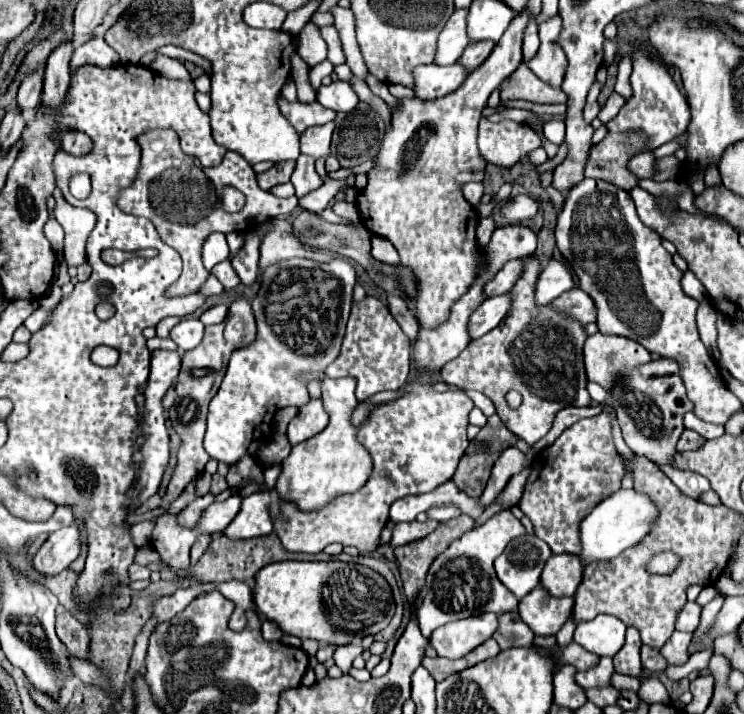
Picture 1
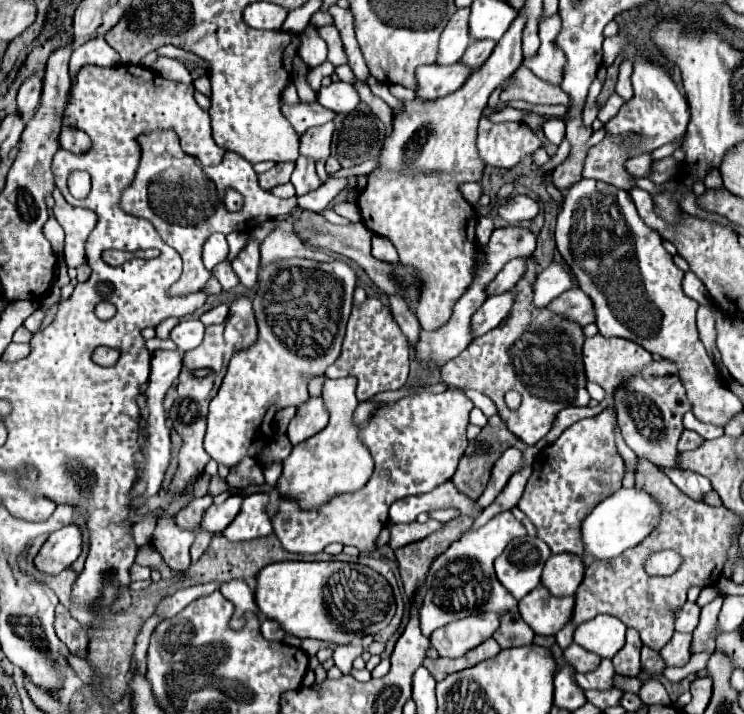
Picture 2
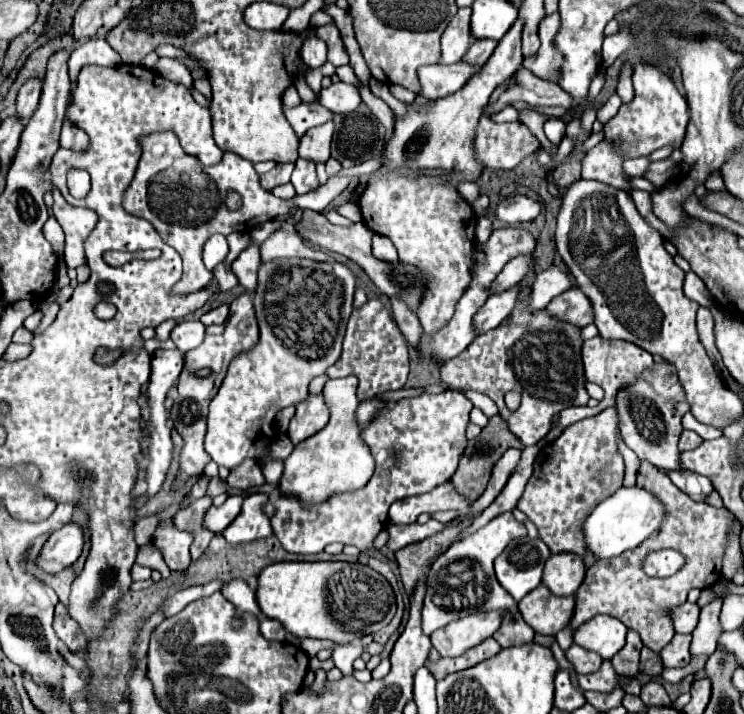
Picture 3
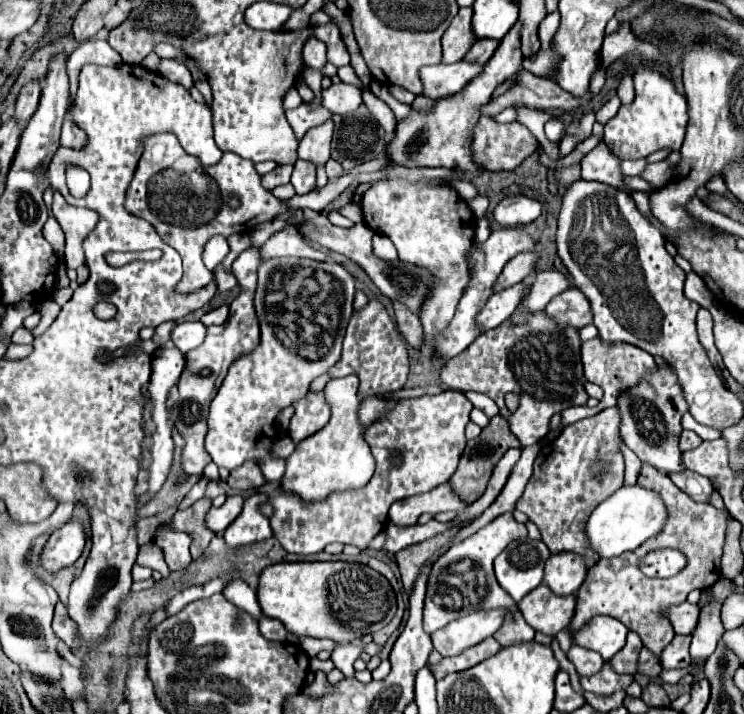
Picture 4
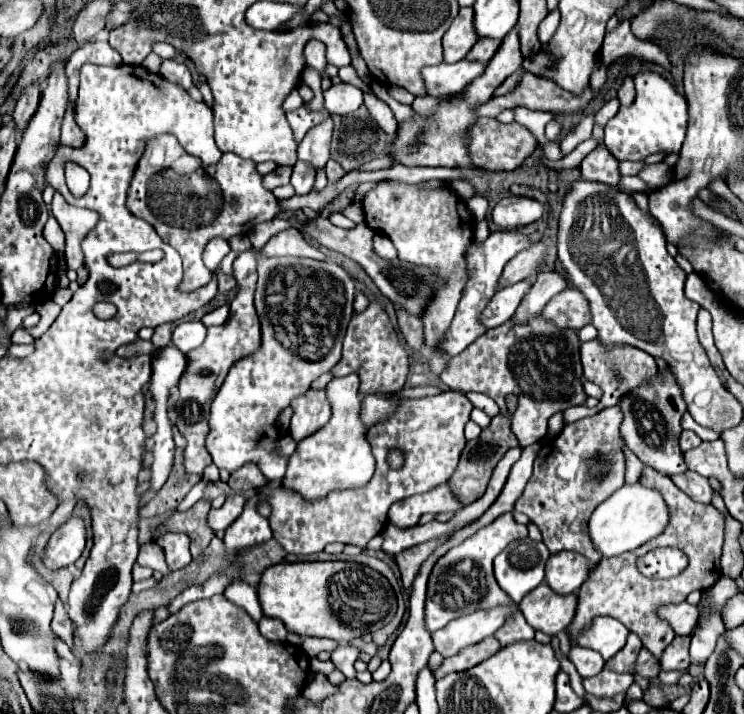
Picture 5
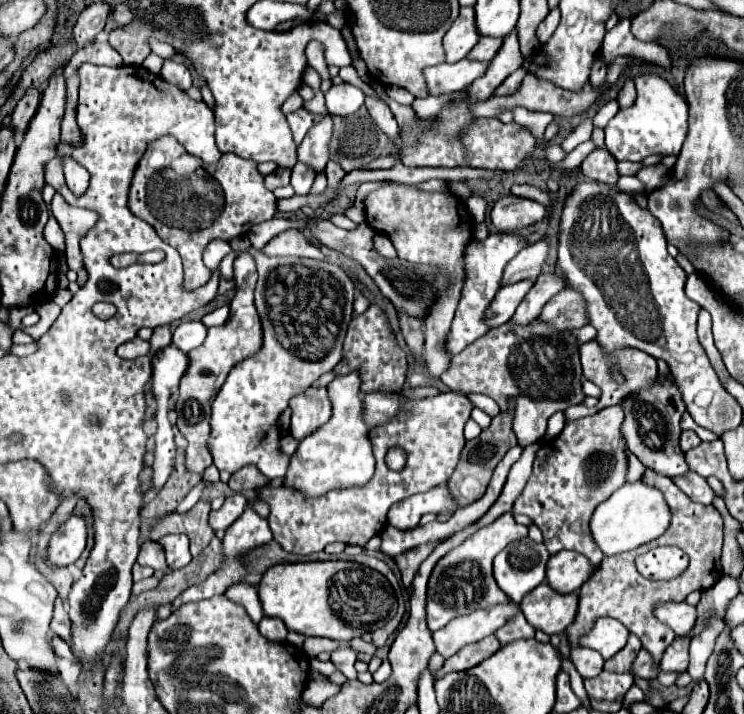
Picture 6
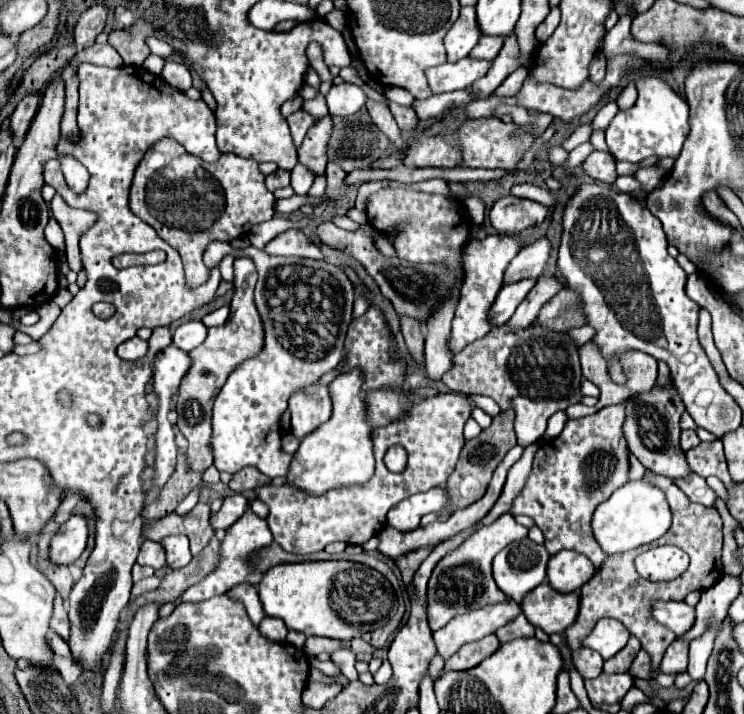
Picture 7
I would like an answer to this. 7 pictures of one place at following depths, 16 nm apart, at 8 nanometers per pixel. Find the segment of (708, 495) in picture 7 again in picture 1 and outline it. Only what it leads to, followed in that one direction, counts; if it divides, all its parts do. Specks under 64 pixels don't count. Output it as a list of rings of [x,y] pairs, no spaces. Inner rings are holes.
[[[659,465],[658,467],[684,492],[688,494],[690,498],[698,498],[700,492],[706,492],[710,490],[708,486],[708,480],[702,478],[700,474],[694,474],[694,472],[680,472],[680,470],[674,470],[670,466]]]

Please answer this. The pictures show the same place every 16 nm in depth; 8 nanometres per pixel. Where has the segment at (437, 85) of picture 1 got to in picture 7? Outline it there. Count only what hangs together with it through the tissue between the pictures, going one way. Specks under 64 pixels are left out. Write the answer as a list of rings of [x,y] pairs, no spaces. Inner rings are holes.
[[[464,58],[464,60],[458,60],[456,64],[446,62],[440,66],[432,66],[424,70],[424,74],[426,74],[432,94],[442,94],[442,92],[468,88],[468,84],[472,84],[474,80],[484,76],[484,72],[488,72],[488,64],[490,62],[486,60]]]

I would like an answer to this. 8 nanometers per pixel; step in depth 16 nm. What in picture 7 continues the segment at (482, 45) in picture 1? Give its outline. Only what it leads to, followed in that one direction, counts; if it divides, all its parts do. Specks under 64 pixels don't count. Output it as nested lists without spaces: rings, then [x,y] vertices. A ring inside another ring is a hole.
[[[484,36],[484,38],[480,38],[476,48],[472,48],[472,52],[468,56],[476,58],[476,60],[494,60],[496,52],[502,48],[502,44],[504,44],[502,36]]]

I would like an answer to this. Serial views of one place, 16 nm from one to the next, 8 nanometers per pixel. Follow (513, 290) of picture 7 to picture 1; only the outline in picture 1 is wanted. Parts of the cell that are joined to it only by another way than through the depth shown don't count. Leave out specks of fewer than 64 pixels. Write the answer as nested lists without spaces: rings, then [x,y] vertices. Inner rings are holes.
[[[510,294],[494,296],[494,298],[484,300],[480,304],[480,308],[476,308],[470,314],[470,320],[468,320],[470,338],[478,340],[480,336],[484,336],[492,328],[496,328],[500,324],[500,320],[506,316],[508,310],[510,310]]]

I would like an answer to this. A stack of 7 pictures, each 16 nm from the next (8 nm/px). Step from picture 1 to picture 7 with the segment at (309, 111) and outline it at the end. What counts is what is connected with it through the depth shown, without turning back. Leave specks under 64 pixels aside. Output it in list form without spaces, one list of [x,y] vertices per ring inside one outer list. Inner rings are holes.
[[[296,110],[296,112],[292,112],[286,120],[288,120],[288,124],[290,124],[294,144],[296,144],[296,146],[300,146],[300,144],[302,144],[304,134],[308,132],[308,128],[310,128],[314,122],[318,122],[320,118],[316,118],[316,116],[312,116],[312,114],[308,114],[306,110]]]

